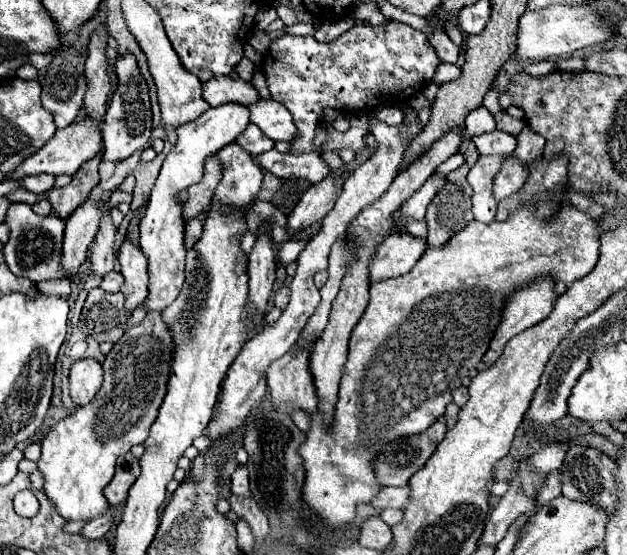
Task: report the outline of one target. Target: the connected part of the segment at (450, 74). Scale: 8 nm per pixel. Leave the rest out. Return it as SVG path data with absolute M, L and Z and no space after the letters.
M441 62L437 66L437 72L433 76L433 82L435 84L443 84L443 82L451 82L453 78L457 78L461 74L461 70L455 66L455 64L447 64L447 62Z

